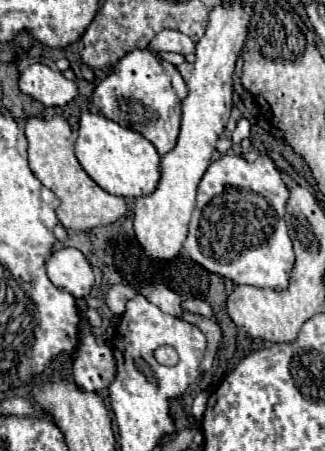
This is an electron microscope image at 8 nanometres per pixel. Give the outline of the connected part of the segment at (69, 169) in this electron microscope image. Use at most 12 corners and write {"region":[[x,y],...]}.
{"region":[[64,117],[26,121],[32,173],[70,231],[126,215],[74,155]]}

